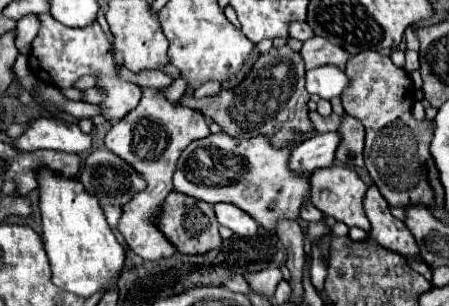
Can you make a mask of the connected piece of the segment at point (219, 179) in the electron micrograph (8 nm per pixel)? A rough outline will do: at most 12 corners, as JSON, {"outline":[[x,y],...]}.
{"outline":[[224,132],[178,158],[174,190],[230,202],[274,232],[308,178],[288,148]]}

